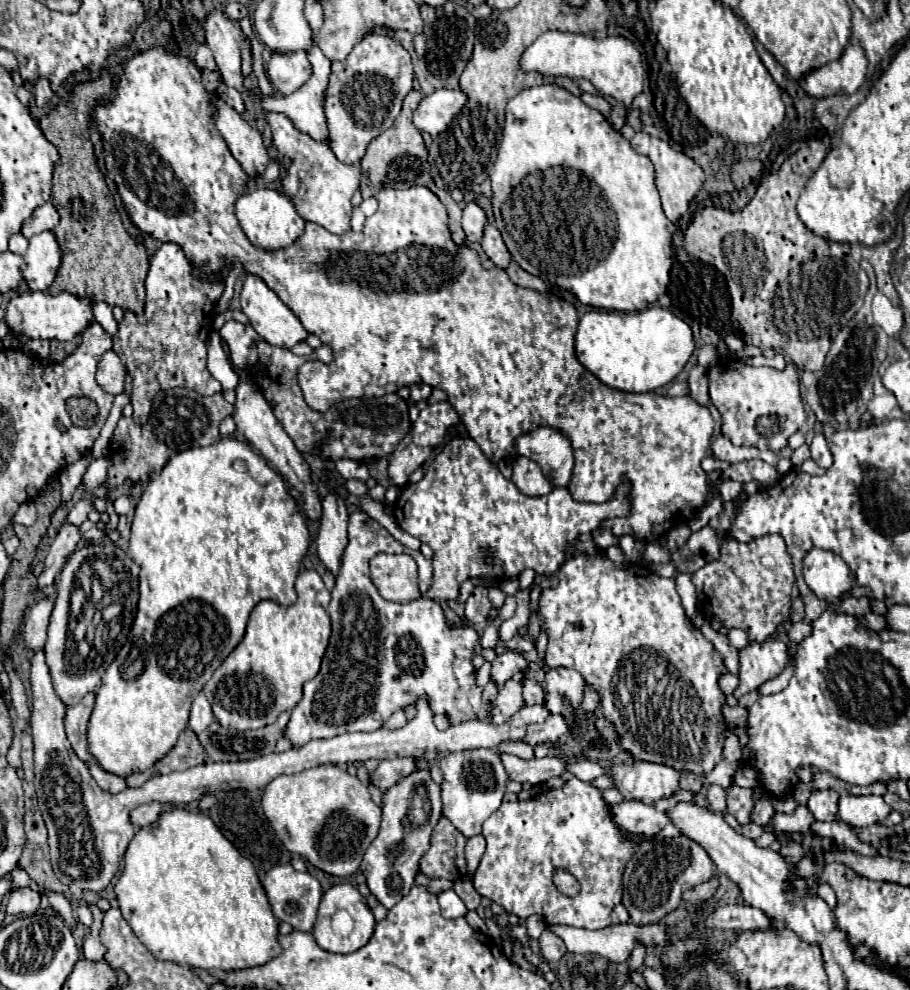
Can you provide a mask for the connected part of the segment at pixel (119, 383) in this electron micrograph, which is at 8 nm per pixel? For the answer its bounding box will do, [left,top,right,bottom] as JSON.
[96,351,126,395]

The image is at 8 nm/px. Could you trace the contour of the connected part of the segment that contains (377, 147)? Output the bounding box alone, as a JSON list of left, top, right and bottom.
[360,89,466,245]

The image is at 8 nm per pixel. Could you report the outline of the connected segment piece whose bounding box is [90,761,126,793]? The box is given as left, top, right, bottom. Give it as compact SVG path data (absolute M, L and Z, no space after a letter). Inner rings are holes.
M96 761L90 763L90 773L92 777L96 779L96 783L108 791L108 793L120 793L126 789L126 779L124 777L118 777L118 775L112 775L112 773L106 773L104 769L100 769L100 765Z

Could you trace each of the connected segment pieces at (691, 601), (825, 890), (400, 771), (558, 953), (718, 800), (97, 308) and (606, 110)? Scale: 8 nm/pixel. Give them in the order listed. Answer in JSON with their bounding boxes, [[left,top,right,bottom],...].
[[676,573,698,619],[818,881,836,907],[370,757,416,791],[538,927,566,961],[708,785,726,813],[94,303,118,335],[582,93,612,117]]

